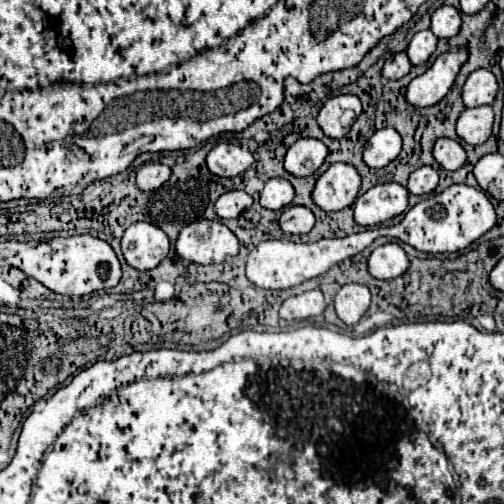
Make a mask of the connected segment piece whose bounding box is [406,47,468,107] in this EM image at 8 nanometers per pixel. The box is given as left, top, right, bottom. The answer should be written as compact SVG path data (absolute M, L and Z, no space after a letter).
M458 47L456 51L438 55L436 61L432 63L432 67L424 75L412 79L412 83L408 85L408 91L406 91L406 99L416 107L436 105L440 99L446 97L446 93L450 91L450 87L456 81L460 67L466 61L468 61L466 47Z

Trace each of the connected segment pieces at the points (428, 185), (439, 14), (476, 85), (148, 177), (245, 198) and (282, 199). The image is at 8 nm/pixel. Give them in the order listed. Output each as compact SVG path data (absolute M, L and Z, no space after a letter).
M420 167L416 169L408 179L408 191L414 195L426 195L432 193L438 185L438 171L432 167Z
M442 5L434 11L432 15L432 33L436 37L454 37L458 31L460 31L460 25L462 25L462 17L460 17L460 11L454 9L454 7L448 7L448 5Z
M476 69L474 73L470 73L462 91L466 107L492 105L496 95L498 95L498 81L494 73L488 69Z
M162 163L142 165L136 173L136 185L142 191L154 191L154 189L162 187L168 179L170 179L170 167L162 165Z
M228 191L216 201L216 213L222 219L236 219L242 211L250 209L254 199L244 191Z
M270 179L260 191L260 205L266 209L282 209L284 205L292 203L292 199L294 187L286 179Z

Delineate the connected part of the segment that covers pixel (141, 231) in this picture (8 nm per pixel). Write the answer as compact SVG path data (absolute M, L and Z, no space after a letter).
M134 223L124 231L122 255L138 271L148 271L160 265L168 255L170 241L166 233L152 223Z

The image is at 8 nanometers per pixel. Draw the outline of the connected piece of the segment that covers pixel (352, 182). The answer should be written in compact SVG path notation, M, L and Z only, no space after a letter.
M334 163L318 177L312 199L324 211L340 211L354 203L360 185L362 179L352 165Z

